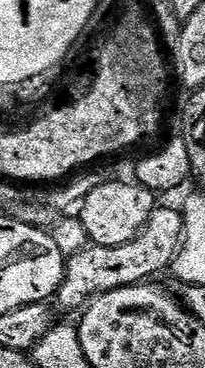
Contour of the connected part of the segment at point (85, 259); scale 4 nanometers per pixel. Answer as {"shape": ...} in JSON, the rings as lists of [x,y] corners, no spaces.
{"shape":[[[154,206],[147,225],[137,234],[137,238],[127,241],[127,245],[99,247],[89,245],[85,250],[68,256],[65,264],[65,279],[57,290],[55,303],[58,308],[73,311],[84,308],[98,295],[114,291],[120,287],[135,287],[139,283],[152,280],[152,275],[160,271],[168,272],[173,259],[181,249],[181,239],[185,236],[185,217],[173,207]]]}

